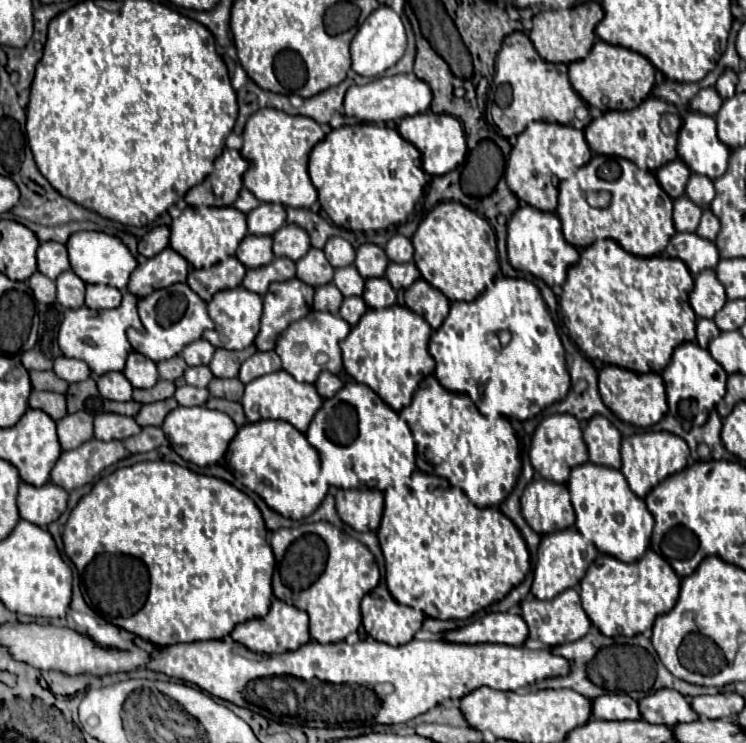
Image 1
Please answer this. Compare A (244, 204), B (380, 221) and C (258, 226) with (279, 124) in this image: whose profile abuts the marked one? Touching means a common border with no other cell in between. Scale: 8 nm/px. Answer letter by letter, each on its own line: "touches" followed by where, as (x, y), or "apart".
A: touches (252, 193)
B: touches (308, 171)
C: touches (273, 202)

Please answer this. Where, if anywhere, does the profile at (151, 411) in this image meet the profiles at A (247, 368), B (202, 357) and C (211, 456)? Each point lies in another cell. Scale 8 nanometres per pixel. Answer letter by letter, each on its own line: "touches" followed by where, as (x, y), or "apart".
A: apart
B: apart
C: touches (167, 414)

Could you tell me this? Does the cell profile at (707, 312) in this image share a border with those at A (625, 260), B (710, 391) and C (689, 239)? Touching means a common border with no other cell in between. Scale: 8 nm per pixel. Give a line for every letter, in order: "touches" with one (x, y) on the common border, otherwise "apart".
A: touches (689, 300)
B: apart
C: touches (703, 271)

